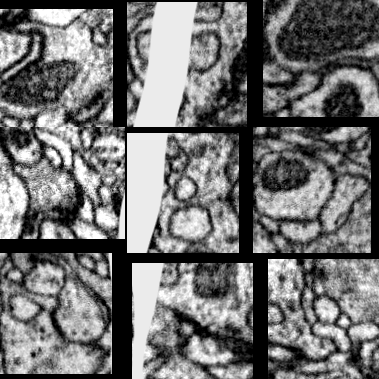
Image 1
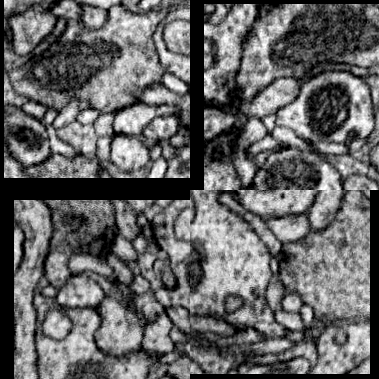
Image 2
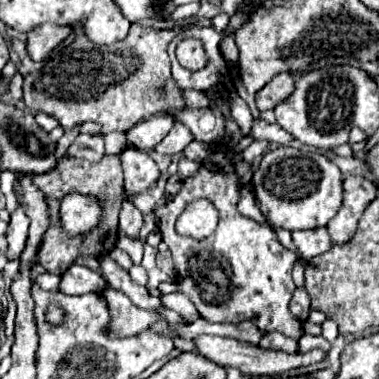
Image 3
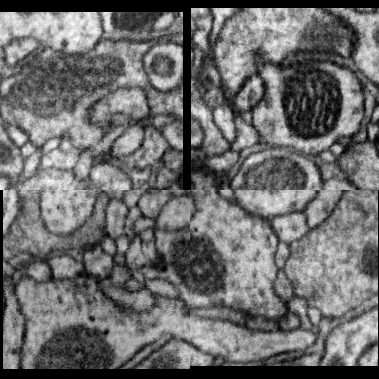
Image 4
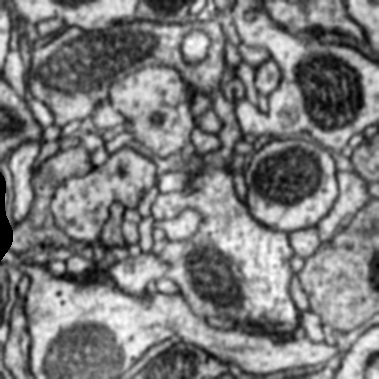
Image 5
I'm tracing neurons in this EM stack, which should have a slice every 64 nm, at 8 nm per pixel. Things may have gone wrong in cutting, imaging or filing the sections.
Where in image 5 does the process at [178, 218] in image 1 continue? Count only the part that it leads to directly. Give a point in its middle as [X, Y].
[183, 227]

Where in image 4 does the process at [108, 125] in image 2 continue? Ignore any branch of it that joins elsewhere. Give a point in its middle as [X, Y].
[84, 166]

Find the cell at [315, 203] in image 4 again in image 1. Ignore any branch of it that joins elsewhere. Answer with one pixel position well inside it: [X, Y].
[335, 214]

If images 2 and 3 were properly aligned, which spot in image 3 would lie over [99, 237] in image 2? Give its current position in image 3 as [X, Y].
[102, 227]

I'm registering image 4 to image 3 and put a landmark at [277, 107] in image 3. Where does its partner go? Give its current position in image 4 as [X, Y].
[260, 112]

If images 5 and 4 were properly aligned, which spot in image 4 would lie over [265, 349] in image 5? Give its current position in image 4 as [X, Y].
[252, 337]

